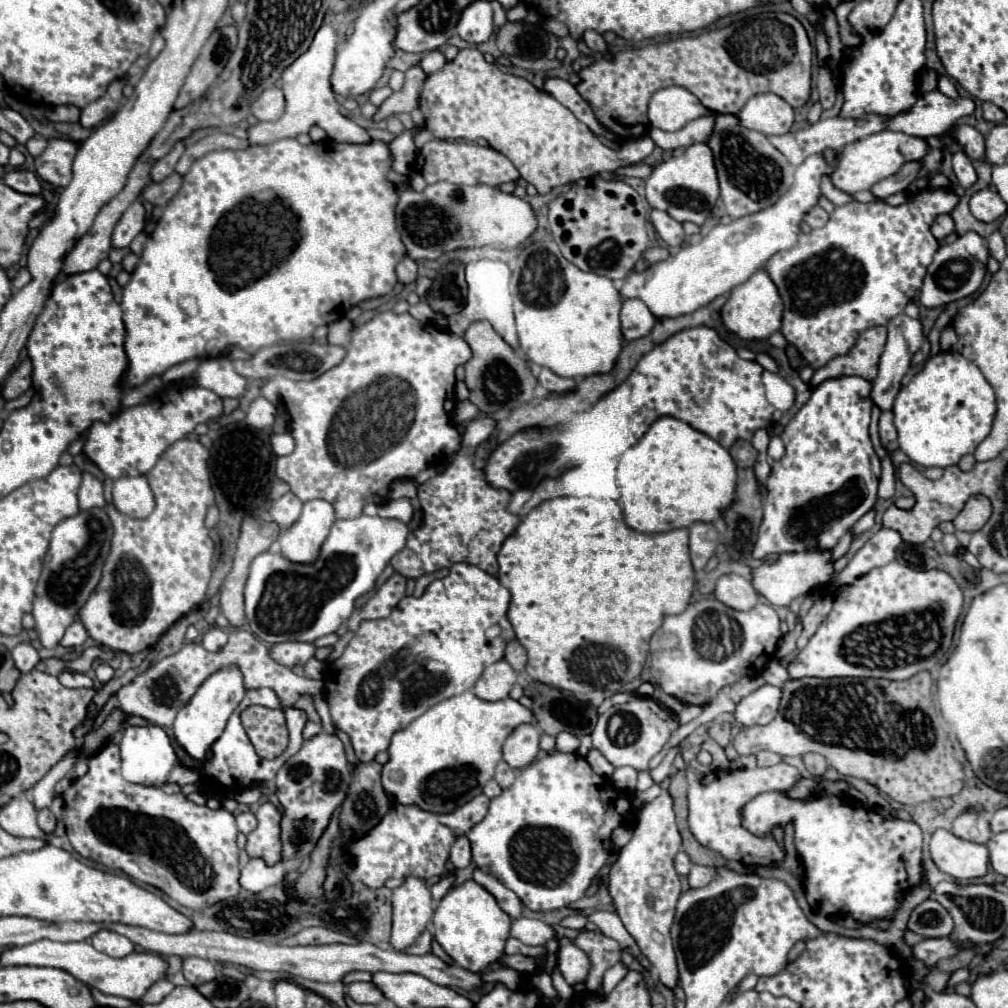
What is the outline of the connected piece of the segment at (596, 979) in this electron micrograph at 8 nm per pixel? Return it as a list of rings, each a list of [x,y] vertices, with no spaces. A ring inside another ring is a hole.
[[[600,929],[580,931],[574,943],[582,947],[590,958],[591,968],[586,980],[586,989],[594,992],[602,985],[604,971],[620,961],[622,947],[618,945],[618,941],[606,937]]]

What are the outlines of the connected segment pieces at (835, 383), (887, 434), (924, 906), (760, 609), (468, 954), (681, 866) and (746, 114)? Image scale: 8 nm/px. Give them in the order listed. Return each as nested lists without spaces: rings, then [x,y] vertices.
[[[836,377],[812,387],[812,397],[794,415],[794,419],[780,435],[786,445],[786,453],[782,459],[772,463],[772,471],[766,479],[768,493],[764,499],[764,519],[754,551],[832,551],[842,535],[846,535],[862,515],[872,511],[878,499],[880,475],[874,471],[872,465],[876,451],[868,433],[870,413],[874,405],[870,399],[870,391],[872,383],[862,377]]]
[[[882,411],[882,415],[880,415],[880,439],[884,445],[888,441],[896,439],[896,427],[894,427],[894,413],[892,411]]]
[[[926,899],[914,907],[908,919],[908,931],[922,937],[948,937],[952,929],[954,921],[950,919],[950,913],[934,899]]]
[[[702,599],[690,603],[688,609],[680,615],[670,615],[664,619],[662,627],[654,633],[650,641],[652,653],[652,675],[656,685],[664,689],[668,695],[676,697],[686,705],[704,705],[708,703],[722,687],[736,683],[742,677],[760,675],[764,667],[774,659],[778,641],[782,637],[780,619],[772,605],[758,603],[750,611],[734,611],[720,603],[718,599]]]
[[[466,881],[448,891],[448,895],[438,903],[434,913],[434,939],[456,965],[480,973],[502,959],[504,943],[510,937],[510,925],[512,917],[498,907],[496,899],[486,889],[474,881]]]
[[[680,851],[680,853],[676,855],[676,859],[674,859],[674,867],[676,867],[678,875],[688,875],[688,871],[690,871],[690,867],[692,867],[692,861],[688,859],[688,855],[686,855],[684,851]]]
[[[774,93],[754,95],[740,111],[744,127],[760,131],[764,135],[784,135],[794,123],[792,107]]]

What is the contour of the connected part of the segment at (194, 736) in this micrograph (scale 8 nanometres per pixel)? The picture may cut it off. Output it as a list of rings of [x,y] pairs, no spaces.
[[[226,667],[226,669],[210,675],[210,679],[206,679],[206,683],[202,683],[202,687],[194,695],[194,699],[178,711],[176,721],[172,725],[176,743],[180,747],[184,747],[184,751],[194,761],[202,763],[206,759],[210,747],[214,745],[214,741],[218,741],[220,735],[224,733],[226,721],[232,715],[232,711],[240,705],[244,693],[246,693],[246,689],[242,685],[242,673],[238,671],[238,667]]]

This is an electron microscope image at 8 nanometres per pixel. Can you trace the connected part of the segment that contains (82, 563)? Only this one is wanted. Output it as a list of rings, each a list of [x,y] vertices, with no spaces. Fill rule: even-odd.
[[[90,509],[80,511],[74,517],[60,521],[50,539],[48,555],[44,559],[44,569],[36,585],[36,597],[32,603],[32,615],[36,621],[36,631],[42,647],[52,649],[60,643],[66,627],[76,619],[78,607],[86,603],[98,579],[102,575],[102,567],[106,555],[110,551],[112,539],[112,523],[106,515],[106,509]]]

